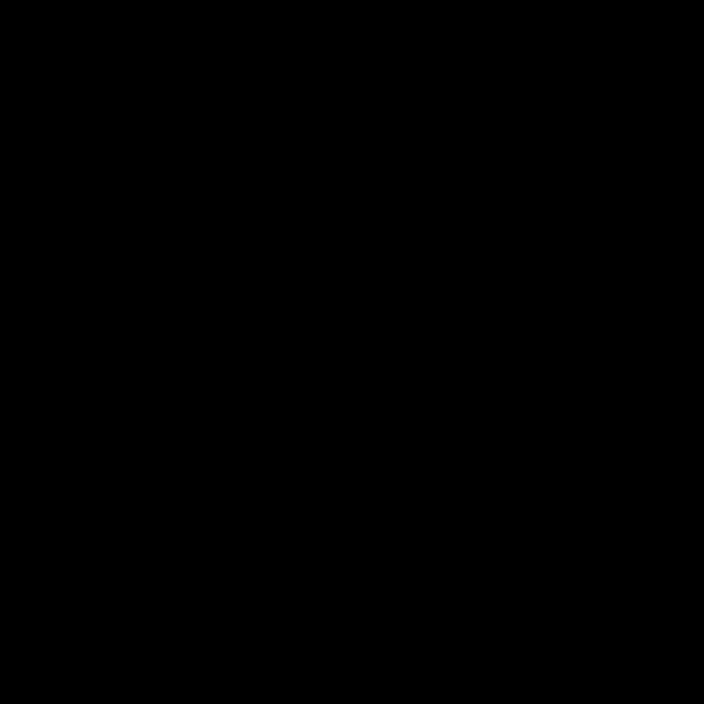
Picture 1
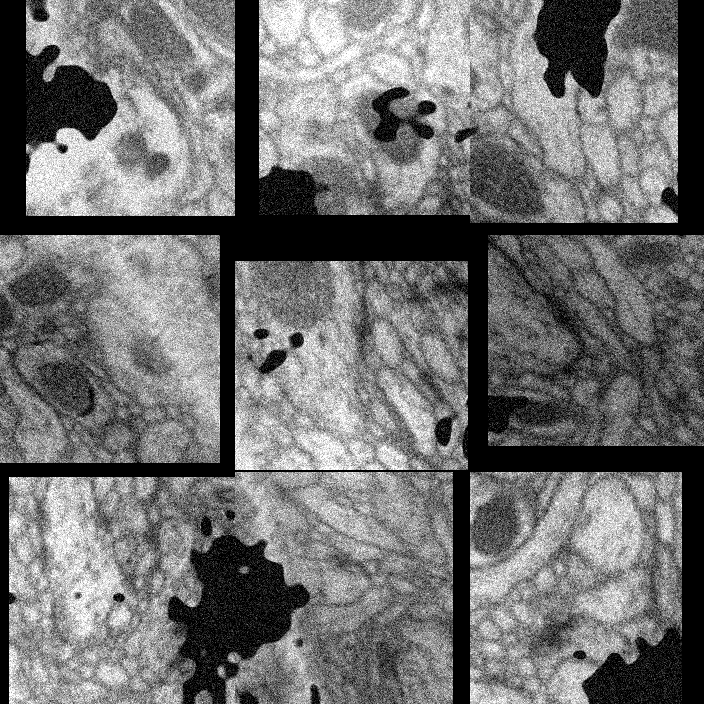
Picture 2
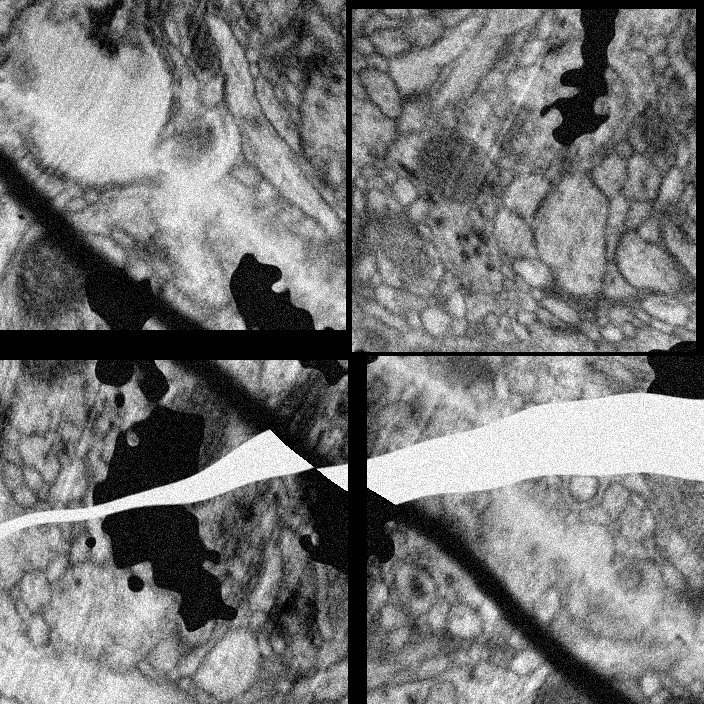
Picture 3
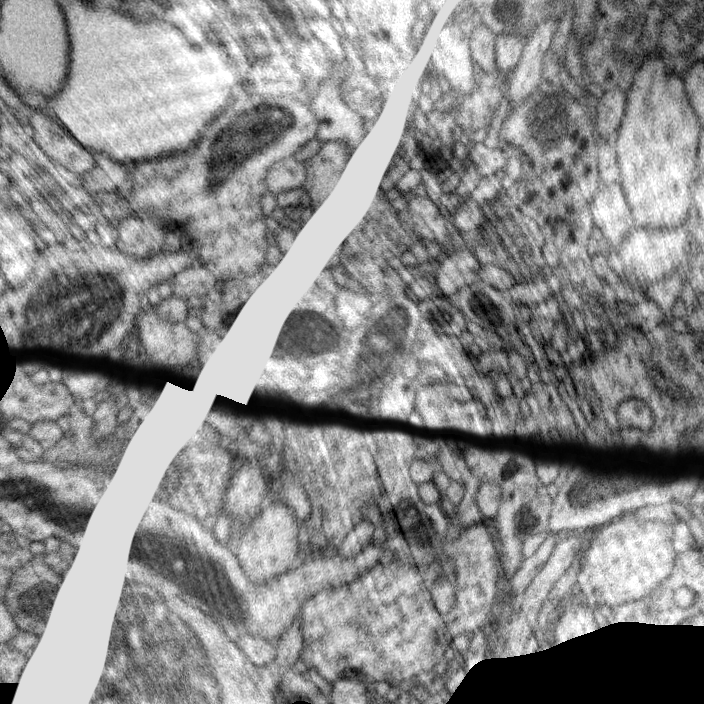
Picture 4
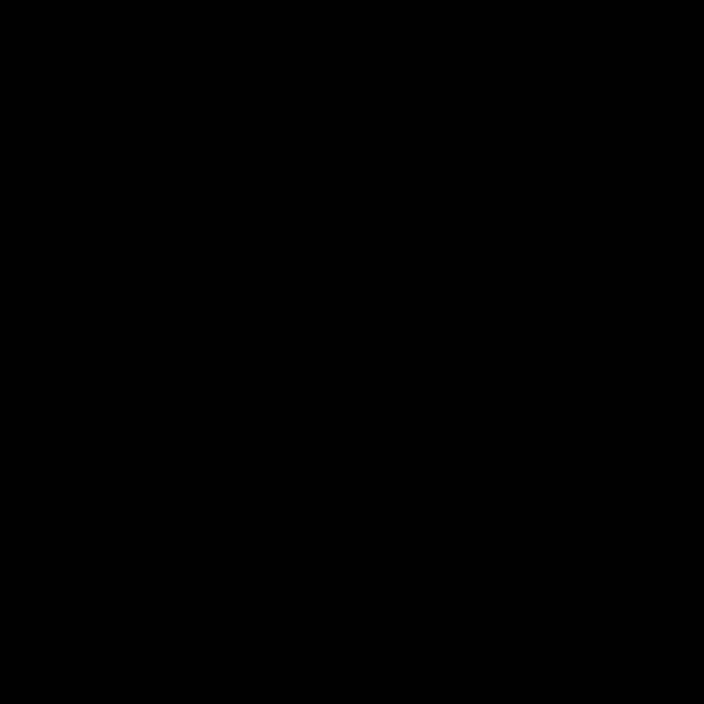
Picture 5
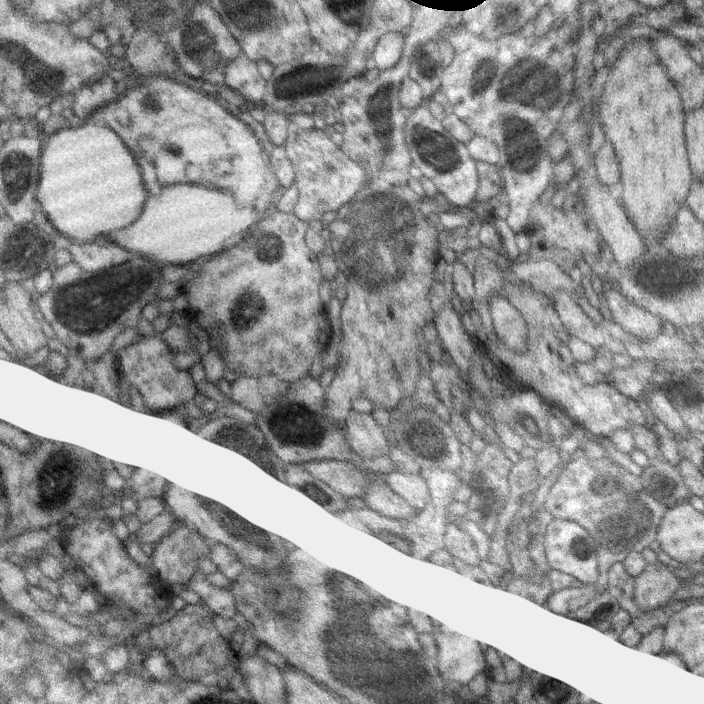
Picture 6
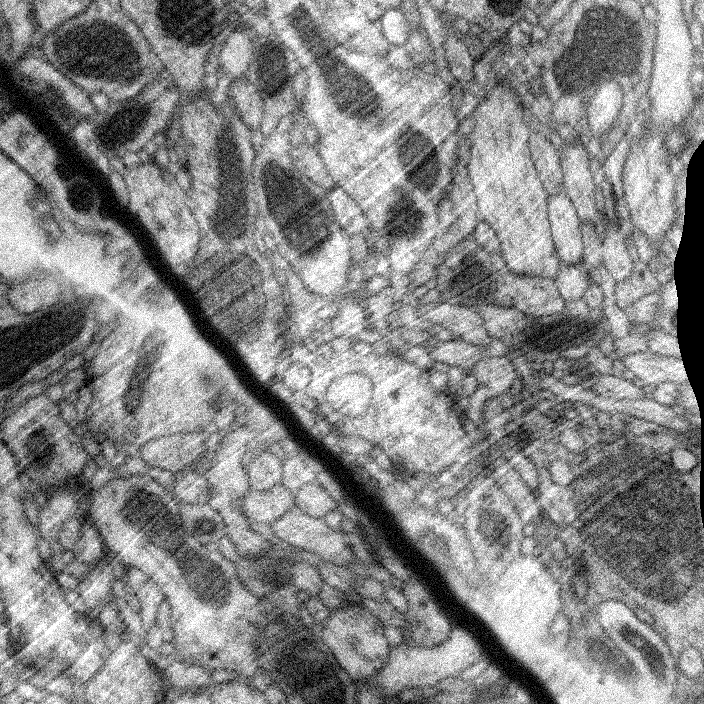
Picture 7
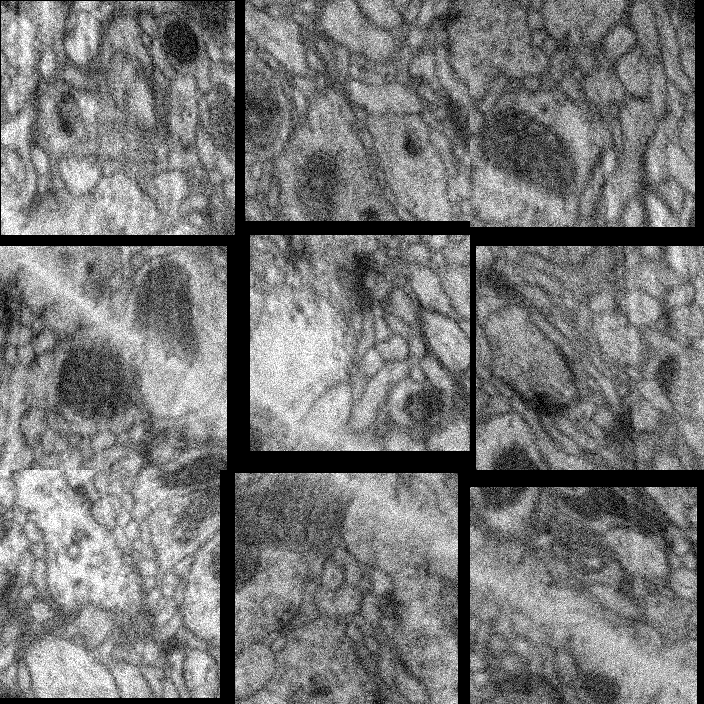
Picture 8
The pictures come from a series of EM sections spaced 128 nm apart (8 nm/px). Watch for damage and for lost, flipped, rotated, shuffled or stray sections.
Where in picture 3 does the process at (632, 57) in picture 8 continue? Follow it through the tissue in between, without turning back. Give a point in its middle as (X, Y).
(610, 175)

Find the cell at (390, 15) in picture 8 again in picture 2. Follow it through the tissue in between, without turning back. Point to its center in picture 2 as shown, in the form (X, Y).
(392, 71)

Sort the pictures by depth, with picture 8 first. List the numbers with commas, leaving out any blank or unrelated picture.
8, 2, 7, 6, 4, 3

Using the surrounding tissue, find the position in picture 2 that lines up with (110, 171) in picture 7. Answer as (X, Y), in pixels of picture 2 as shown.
(197, 104)

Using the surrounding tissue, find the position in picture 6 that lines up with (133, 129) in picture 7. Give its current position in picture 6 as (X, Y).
(296, 95)

